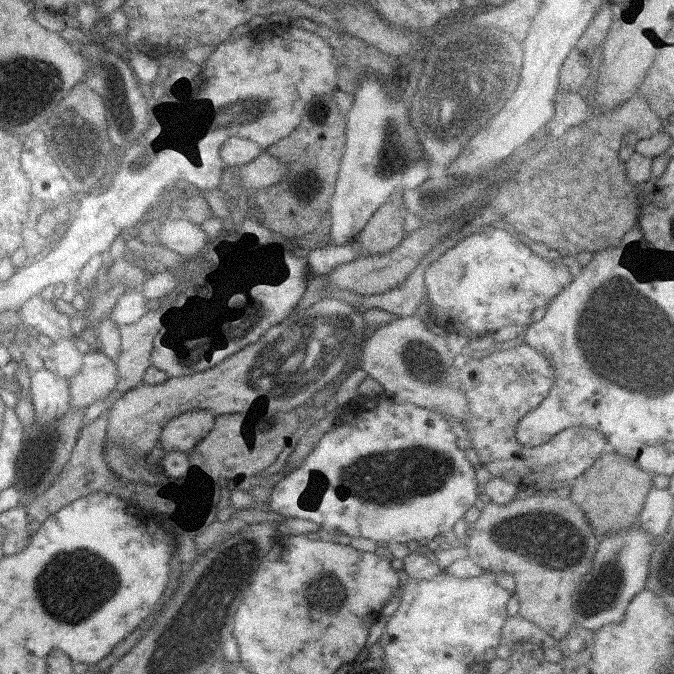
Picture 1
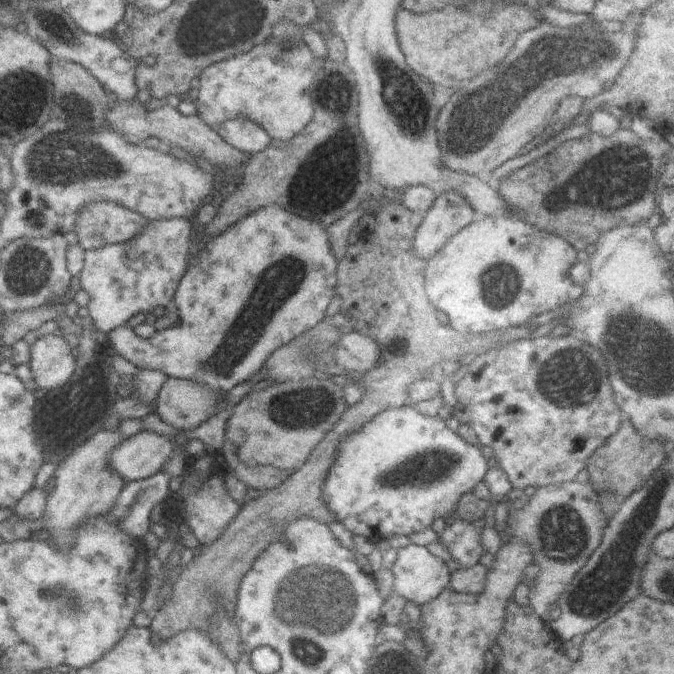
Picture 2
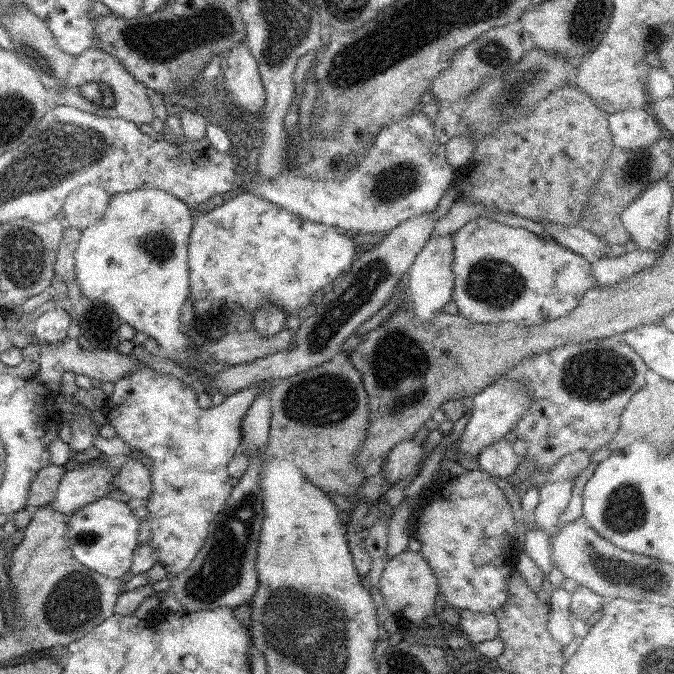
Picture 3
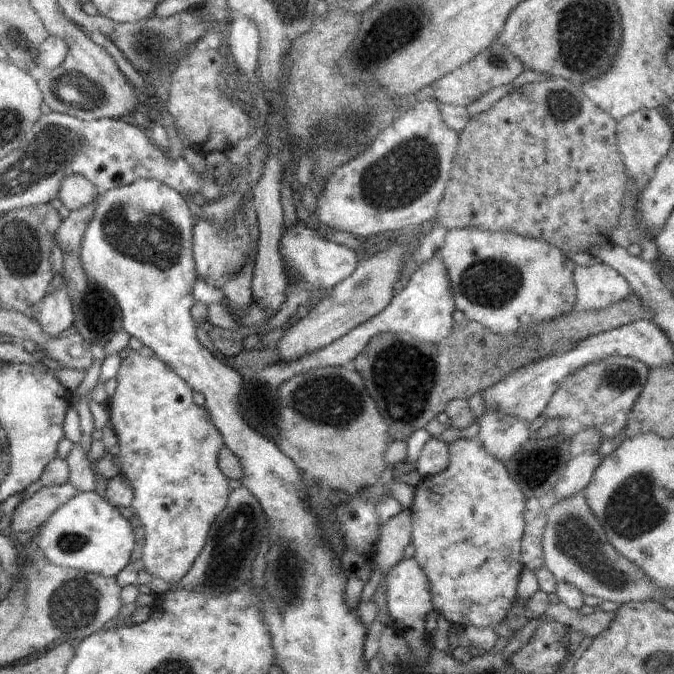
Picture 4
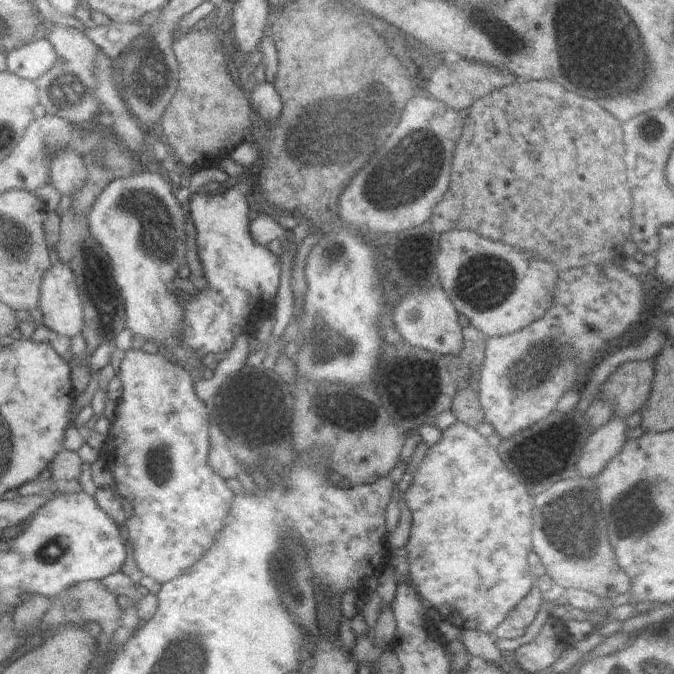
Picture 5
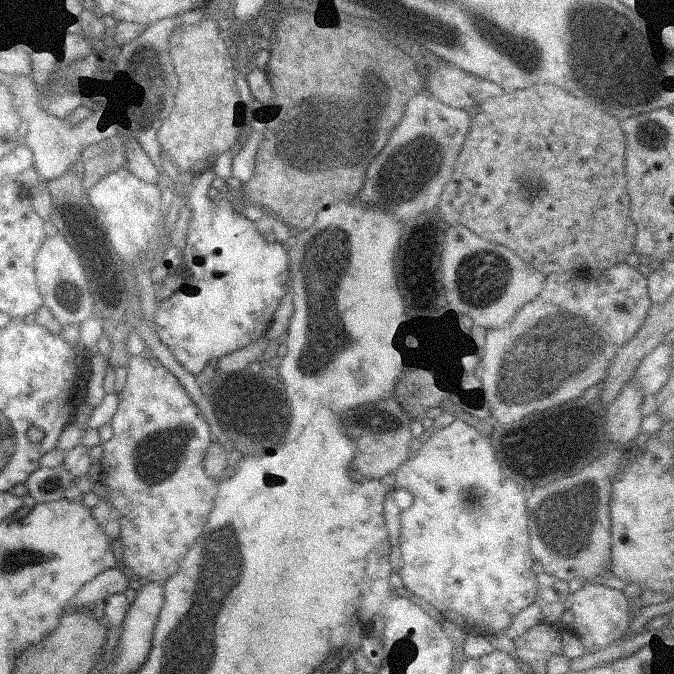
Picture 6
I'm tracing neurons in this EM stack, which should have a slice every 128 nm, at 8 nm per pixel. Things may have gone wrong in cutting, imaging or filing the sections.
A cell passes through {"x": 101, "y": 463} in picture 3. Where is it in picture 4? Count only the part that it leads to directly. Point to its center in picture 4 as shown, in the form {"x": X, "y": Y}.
{"x": 28, "y": 516}

